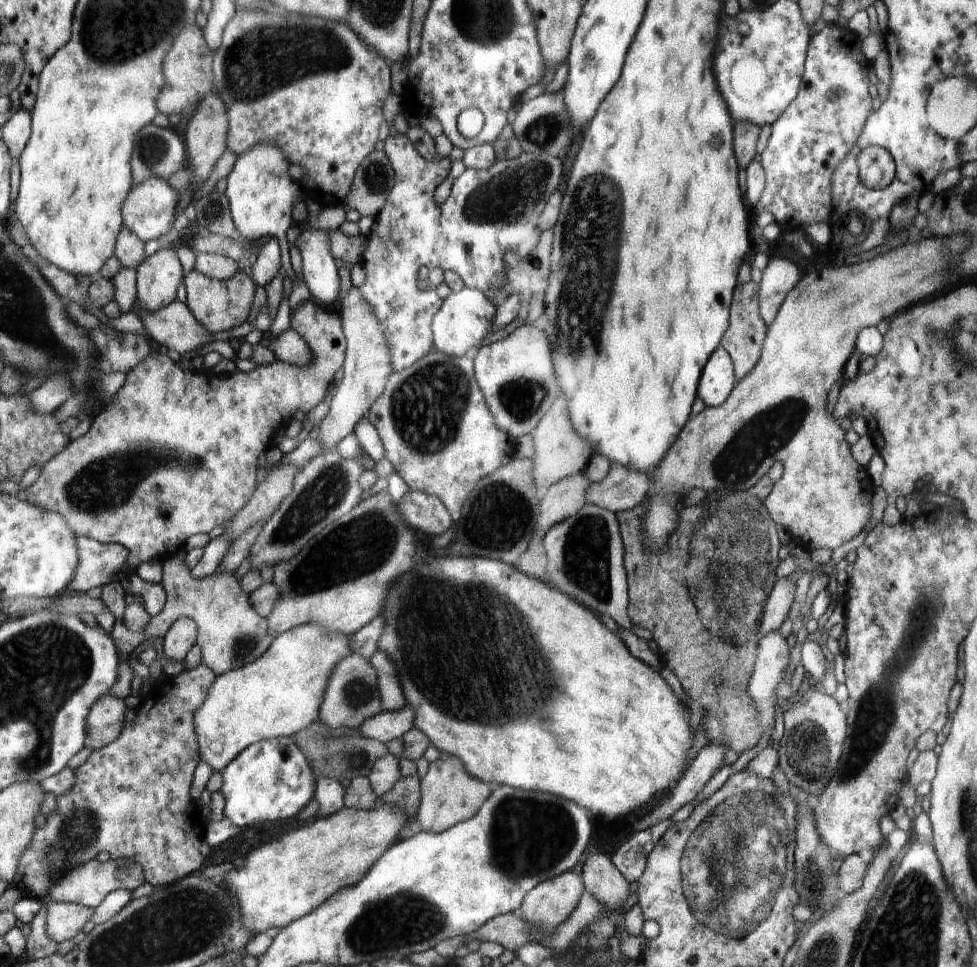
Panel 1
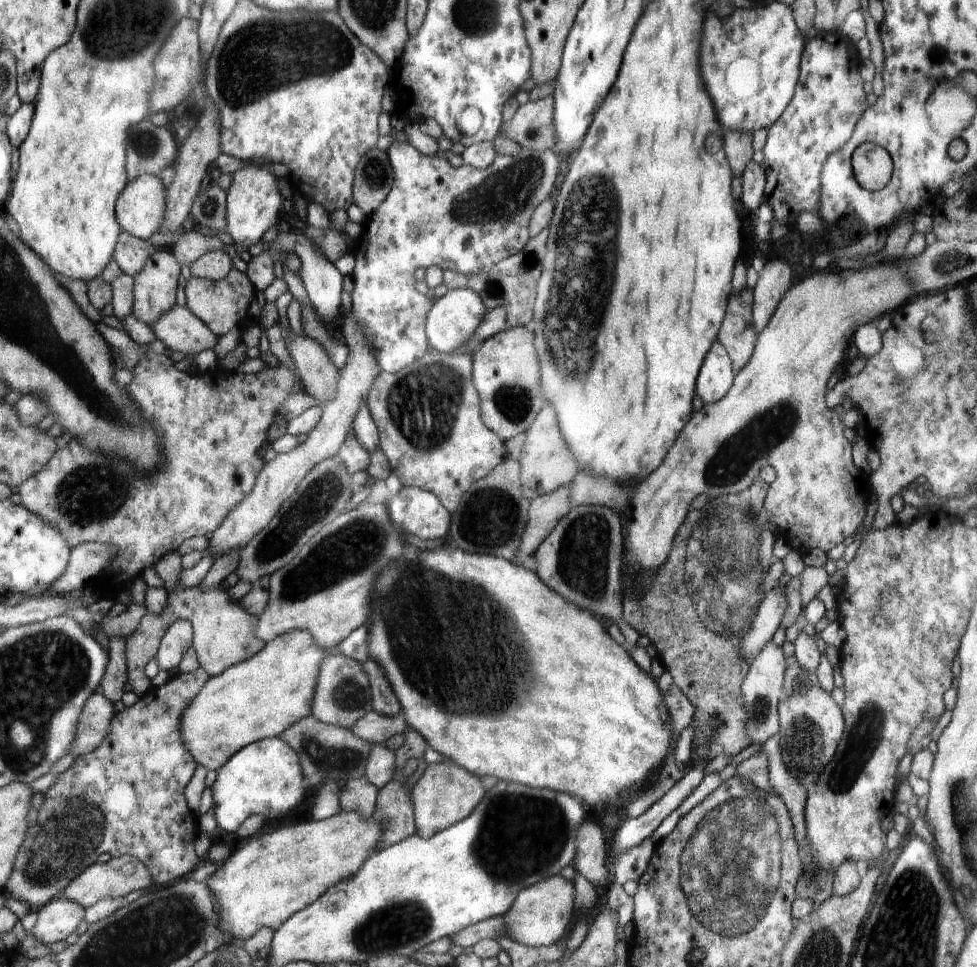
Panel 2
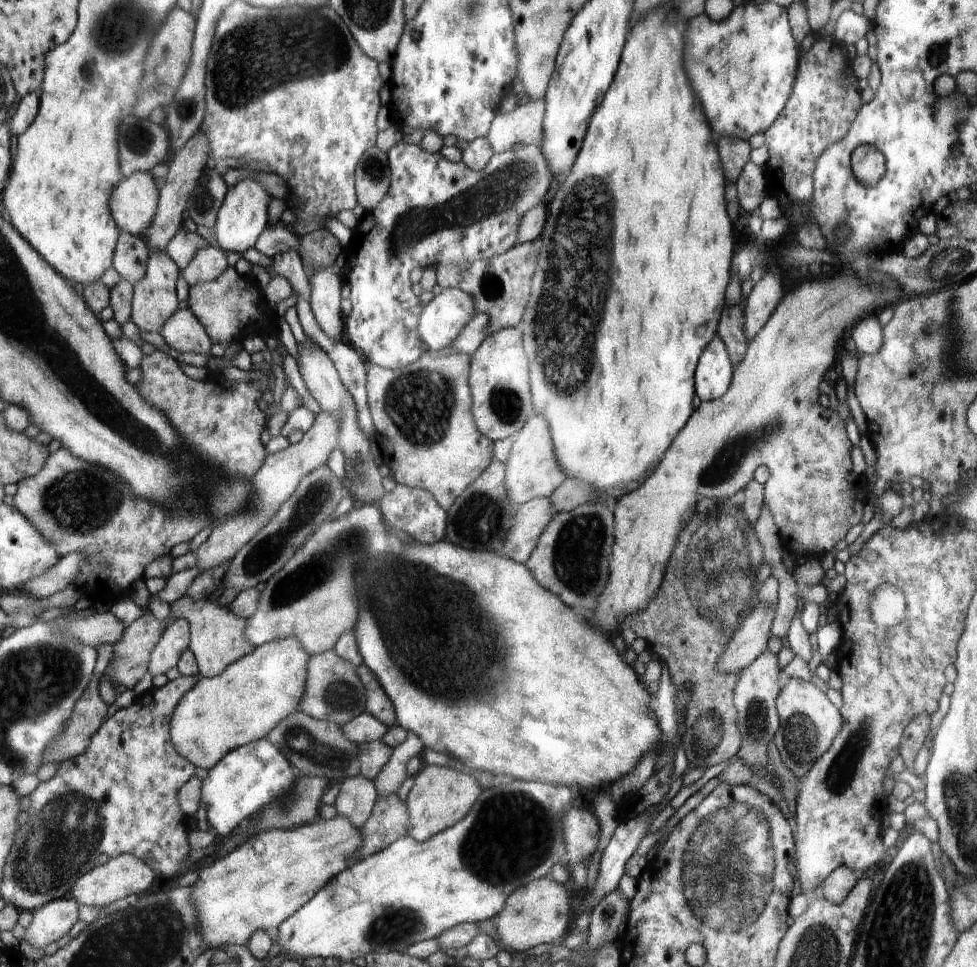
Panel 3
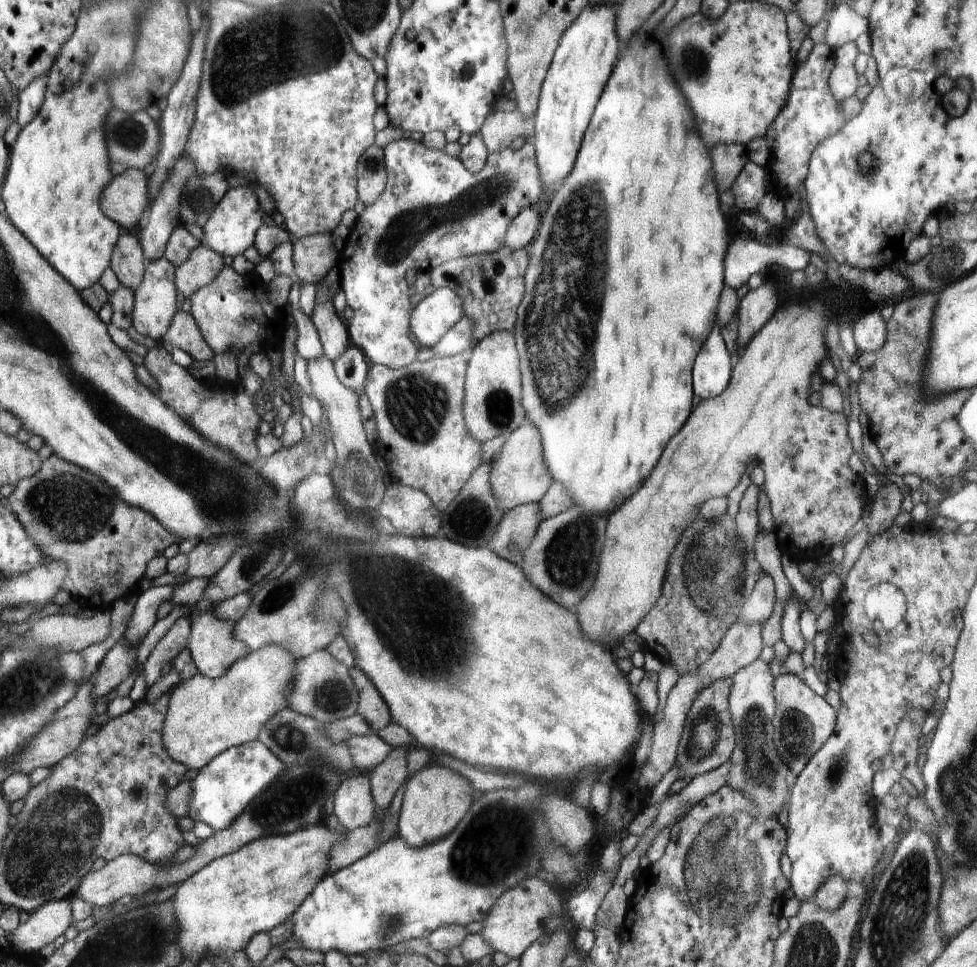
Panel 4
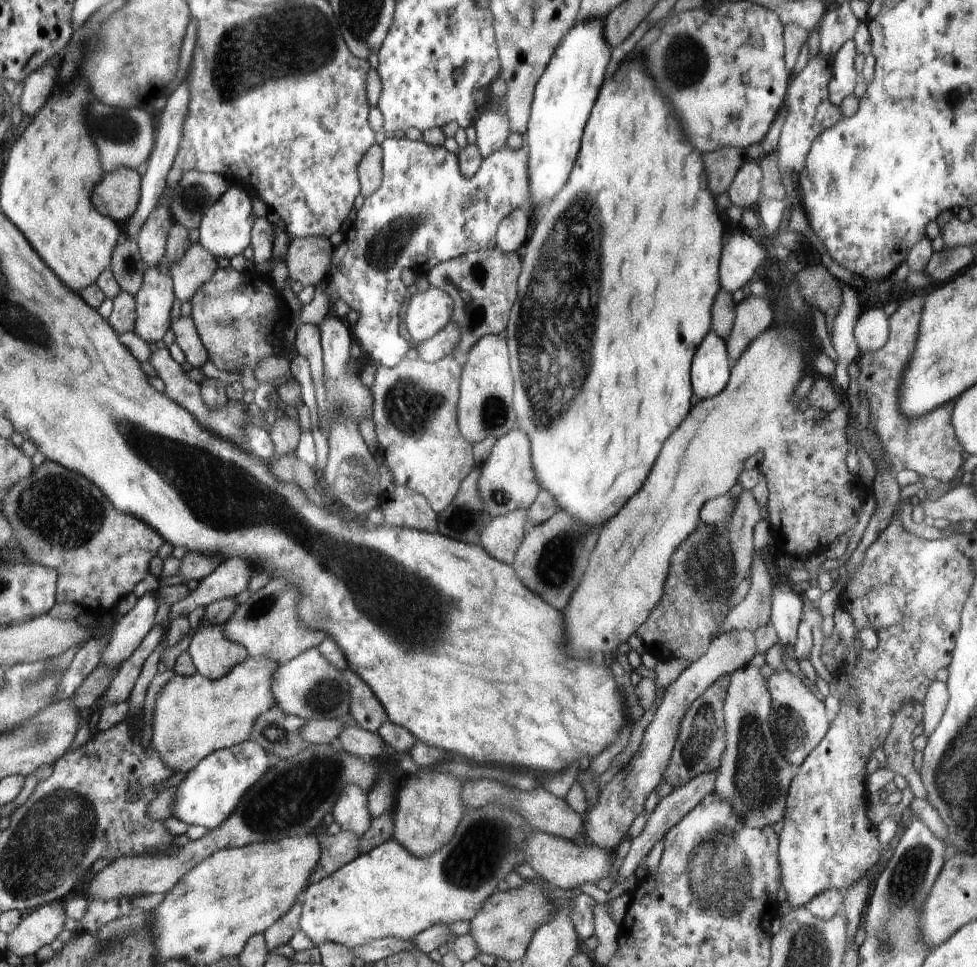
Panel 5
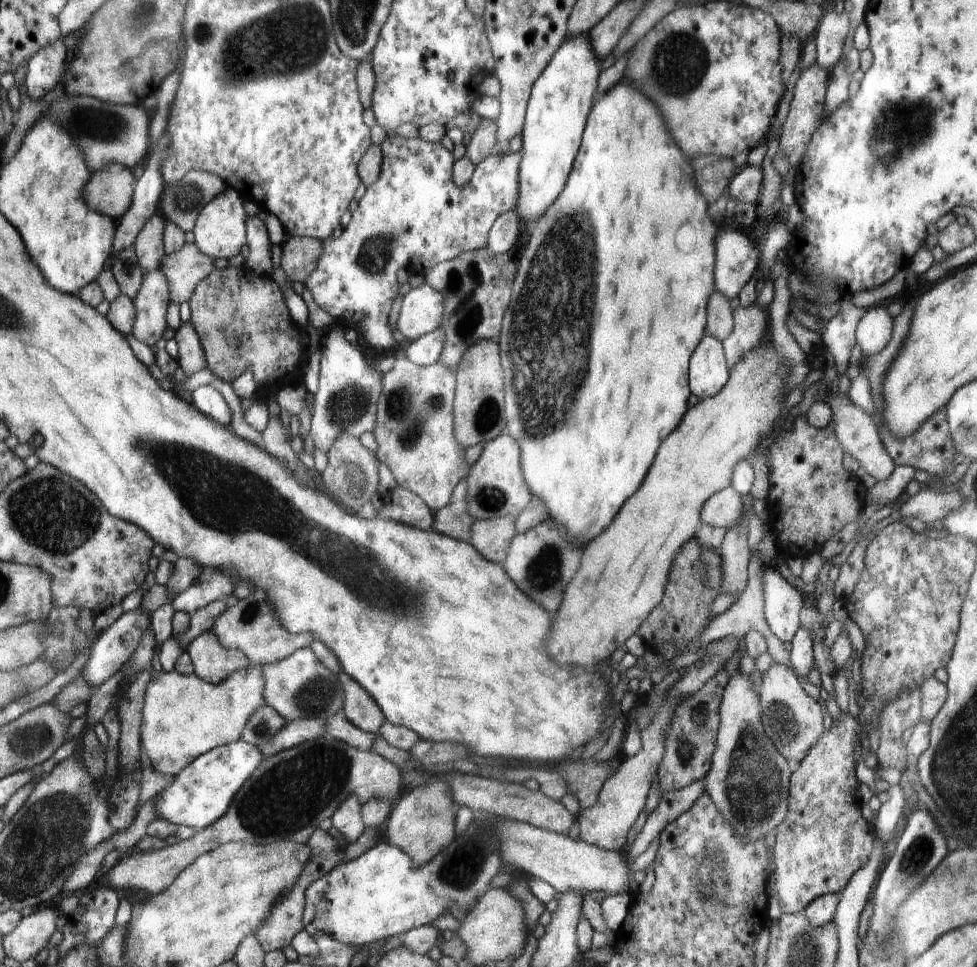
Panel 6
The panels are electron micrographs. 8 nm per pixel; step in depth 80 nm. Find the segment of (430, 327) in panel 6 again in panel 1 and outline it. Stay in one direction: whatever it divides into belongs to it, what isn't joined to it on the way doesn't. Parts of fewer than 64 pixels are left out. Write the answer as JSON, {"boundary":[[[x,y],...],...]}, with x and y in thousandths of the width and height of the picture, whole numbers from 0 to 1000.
{"boundary":[[[475,297],[469,302],[462,302],[445,326],[443,342],[448,362],[461,368],[472,369],[481,360],[491,358],[493,352],[497,347],[504,347],[503,343],[507,341],[510,315],[489,299]]]}

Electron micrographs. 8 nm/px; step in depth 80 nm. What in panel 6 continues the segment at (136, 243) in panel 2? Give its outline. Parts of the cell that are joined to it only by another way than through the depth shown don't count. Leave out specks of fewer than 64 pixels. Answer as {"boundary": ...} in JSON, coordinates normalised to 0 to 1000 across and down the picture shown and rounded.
{"boundary":[[[136,254],[127,261],[119,262],[113,276],[124,302],[137,310],[143,300],[147,279],[143,275]]]}

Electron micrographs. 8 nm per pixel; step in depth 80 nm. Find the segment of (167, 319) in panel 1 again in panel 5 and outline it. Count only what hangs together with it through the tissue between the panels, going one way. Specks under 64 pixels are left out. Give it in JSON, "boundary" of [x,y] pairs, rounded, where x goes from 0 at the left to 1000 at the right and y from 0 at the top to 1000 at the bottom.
{"boundary":[[[185,327],[178,331],[176,343],[179,345],[179,355],[186,361],[190,374],[201,382],[207,381],[214,365],[206,353],[206,346],[197,328]]]}

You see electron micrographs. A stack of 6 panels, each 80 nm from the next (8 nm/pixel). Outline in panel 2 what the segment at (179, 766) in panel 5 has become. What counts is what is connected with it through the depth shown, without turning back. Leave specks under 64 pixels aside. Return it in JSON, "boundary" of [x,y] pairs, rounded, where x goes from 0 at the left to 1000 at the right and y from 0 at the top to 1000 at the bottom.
{"boundary":[[[301,651],[300,655],[272,664],[270,670],[259,680],[235,689],[224,699],[216,700],[203,721],[194,726],[194,731],[189,735],[185,748],[189,771],[203,788],[203,792],[209,792],[212,797],[224,796],[236,783],[240,783],[240,780],[252,771],[272,763],[288,762],[297,751],[309,746],[309,743],[317,741],[324,706],[328,704],[329,686],[334,676],[340,674],[325,668],[317,654]]]}

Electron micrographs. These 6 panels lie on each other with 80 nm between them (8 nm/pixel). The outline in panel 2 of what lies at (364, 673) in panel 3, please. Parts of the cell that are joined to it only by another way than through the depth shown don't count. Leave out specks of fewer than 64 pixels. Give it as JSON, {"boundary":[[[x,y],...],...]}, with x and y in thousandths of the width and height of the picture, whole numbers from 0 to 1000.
{"boundary":[[[381,680],[375,683],[371,690],[381,707],[382,735],[391,740],[405,743],[411,736],[410,725],[403,718],[394,694],[385,685],[381,685]]]}

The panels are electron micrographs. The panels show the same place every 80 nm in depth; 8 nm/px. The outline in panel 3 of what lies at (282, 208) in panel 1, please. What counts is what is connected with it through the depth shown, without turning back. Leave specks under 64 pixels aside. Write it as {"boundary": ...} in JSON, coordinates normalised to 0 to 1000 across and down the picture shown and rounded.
{"boundary":[[[252,184],[252,186],[244,188],[242,192],[234,194],[230,209],[227,209],[227,214],[223,217],[218,235],[225,259],[248,263],[254,256],[262,254],[264,246],[271,241],[270,236],[274,230],[274,225],[272,225],[274,209],[276,209],[276,201],[270,196],[270,192],[264,186],[260,188],[258,184]]]}

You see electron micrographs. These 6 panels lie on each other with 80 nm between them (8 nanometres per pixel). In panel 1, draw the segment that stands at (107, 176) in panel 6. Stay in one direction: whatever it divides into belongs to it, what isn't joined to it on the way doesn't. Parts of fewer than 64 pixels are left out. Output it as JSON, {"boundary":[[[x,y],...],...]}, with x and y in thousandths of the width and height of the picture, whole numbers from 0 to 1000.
{"boundary":[[[162,183],[136,191],[125,215],[129,235],[148,251],[168,244],[180,223],[182,201]]]}

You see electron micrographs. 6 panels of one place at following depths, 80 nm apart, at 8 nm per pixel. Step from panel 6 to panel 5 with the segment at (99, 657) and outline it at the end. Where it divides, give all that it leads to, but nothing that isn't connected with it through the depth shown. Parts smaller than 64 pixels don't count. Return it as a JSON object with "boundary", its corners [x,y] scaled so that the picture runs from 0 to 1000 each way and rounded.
{"boundary":[[[162,609],[148,613],[121,643],[102,685],[119,693],[144,667],[159,645],[159,635],[164,624],[162,614]]]}

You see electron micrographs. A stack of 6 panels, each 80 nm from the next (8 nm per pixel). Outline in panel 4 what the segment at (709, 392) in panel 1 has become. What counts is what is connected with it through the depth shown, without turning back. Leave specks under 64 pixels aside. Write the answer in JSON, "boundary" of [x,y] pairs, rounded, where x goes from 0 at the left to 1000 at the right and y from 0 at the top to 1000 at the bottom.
{"boundary":[[[735,335],[725,345],[714,370],[710,374],[710,406],[716,413],[734,412],[747,397],[749,376]]]}

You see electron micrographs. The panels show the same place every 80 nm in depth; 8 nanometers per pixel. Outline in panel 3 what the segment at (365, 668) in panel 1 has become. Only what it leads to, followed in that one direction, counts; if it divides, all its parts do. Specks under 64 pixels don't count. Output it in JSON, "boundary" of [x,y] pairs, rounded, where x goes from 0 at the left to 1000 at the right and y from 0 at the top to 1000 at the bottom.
{"boundary":[[[342,672],[318,677],[313,699],[313,710],[307,735],[321,744],[344,749],[346,752],[374,737],[375,714],[366,701],[363,689],[351,683]]]}

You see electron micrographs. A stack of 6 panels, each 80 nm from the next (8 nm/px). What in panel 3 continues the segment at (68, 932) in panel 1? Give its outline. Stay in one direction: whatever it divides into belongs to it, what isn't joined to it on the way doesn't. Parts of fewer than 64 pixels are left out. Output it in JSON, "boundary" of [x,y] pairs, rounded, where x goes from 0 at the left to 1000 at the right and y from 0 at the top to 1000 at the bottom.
{"boundary":[[[70,927],[70,931],[64,928],[49,933],[42,940],[33,943],[33,952],[21,973],[35,980],[44,981],[51,974],[60,973],[78,956],[78,951],[82,948],[81,940],[73,927]]]}

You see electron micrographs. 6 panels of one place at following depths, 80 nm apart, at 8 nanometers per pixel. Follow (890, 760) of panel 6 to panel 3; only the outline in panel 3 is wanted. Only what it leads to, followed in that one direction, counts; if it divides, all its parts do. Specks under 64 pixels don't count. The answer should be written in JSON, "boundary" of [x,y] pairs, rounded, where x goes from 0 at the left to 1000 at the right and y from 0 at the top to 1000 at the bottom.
{"boundary":[[[944,736],[938,738],[929,751],[925,753],[925,759],[919,769],[919,780],[923,783],[926,794],[932,800],[936,800],[936,786],[939,779],[945,774],[946,765],[950,761],[953,740]]]}

